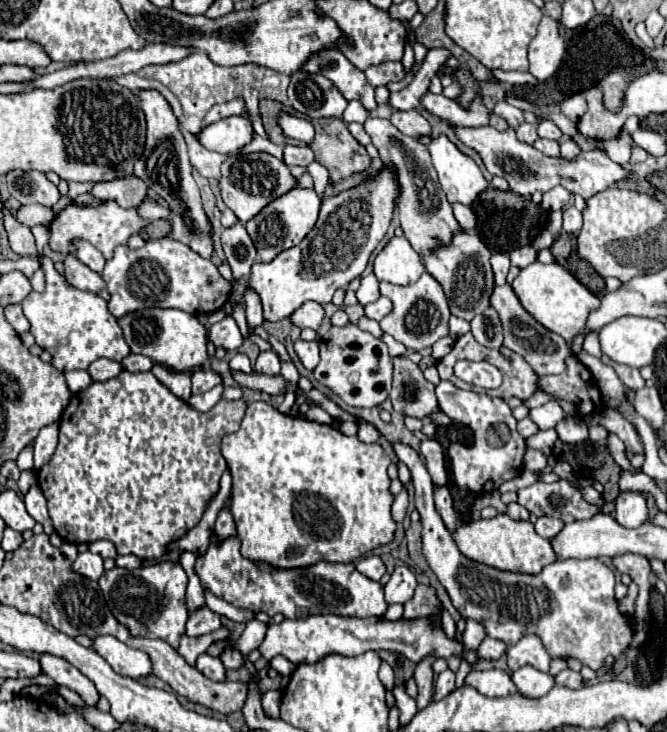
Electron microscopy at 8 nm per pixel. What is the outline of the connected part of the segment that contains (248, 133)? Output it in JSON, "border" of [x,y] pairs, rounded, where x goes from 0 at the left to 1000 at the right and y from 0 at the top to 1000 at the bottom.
{"border":[[[343,158],[328,167],[310,169],[295,180],[295,191],[316,208],[343,210],[367,197],[373,197],[379,186],[379,175],[373,164],[364,164],[361,158]]]}

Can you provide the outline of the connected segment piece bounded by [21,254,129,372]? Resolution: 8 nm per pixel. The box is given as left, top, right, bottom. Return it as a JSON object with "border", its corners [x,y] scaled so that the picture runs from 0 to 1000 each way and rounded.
{"border":[[[61,347],[61,366],[67,372],[67,396],[43,399],[40,407],[31,413],[31,421],[37,434],[46,440],[46,456],[52,459],[52,470],[76,484],[76,497],[88,508],[103,508],[103,505],[130,505],[133,497],[142,495],[145,489],[163,489],[163,492],[181,495],[193,484],[193,475],[184,464],[184,454],[178,454],[175,434],[160,421],[160,413],[145,402],[124,399],[100,388],[97,380],[82,369],[76,352],[70,352],[67,347]]]}

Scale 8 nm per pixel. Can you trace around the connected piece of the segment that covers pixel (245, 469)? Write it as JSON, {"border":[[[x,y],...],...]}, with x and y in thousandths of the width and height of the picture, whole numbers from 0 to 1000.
{"border":[[[379,549],[379,552],[370,555],[370,566],[361,577],[361,585],[334,598],[331,617],[334,617],[334,626],[340,628],[340,637],[343,637],[346,650],[349,650],[346,694],[343,697],[349,702],[352,719],[355,719],[355,732],[361,738],[361,754],[364,754],[367,762],[373,762],[382,770],[394,768],[394,770],[403,770],[403,773],[421,776],[421,779],[463,776],[463,773],[469,773],[481,765],[523,770],[523,768],[541,762],[544,757],[556,754],[559,749],[583,743],[592,735],[595,716],[586,705],[586,689],[589,689],[592,678],[583,669],[586,667],[586,653],[580,650],[580,637],[586,634],[586,626],[577,620],[577,615],[568,607],[544,607],[535,596],[517,596],[502,582],[466,577],[466,574],[457,574],[451,568],[427,568],[427,566],[415,563],[409,555],[403,555],[400,549]]]}

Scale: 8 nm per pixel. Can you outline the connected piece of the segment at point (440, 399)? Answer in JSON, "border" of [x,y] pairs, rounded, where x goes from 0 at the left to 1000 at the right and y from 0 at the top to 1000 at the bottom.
{"border":[[[661,519],[652,527],[652,538],[658,560],[670,566],[676,574],[703,582],[712,593],[709,609],[678,604],[670,613],[676,628],[676,645],[688,667],[703,667],[712,675],[730,675],[745,669],[754,658],[769,656],[784,642],[784,620],[790,609],[775,590],[775,574],[769,571],[766,557],[757,546],[736,544],[730,538],[688,533],[673,519]]]}

